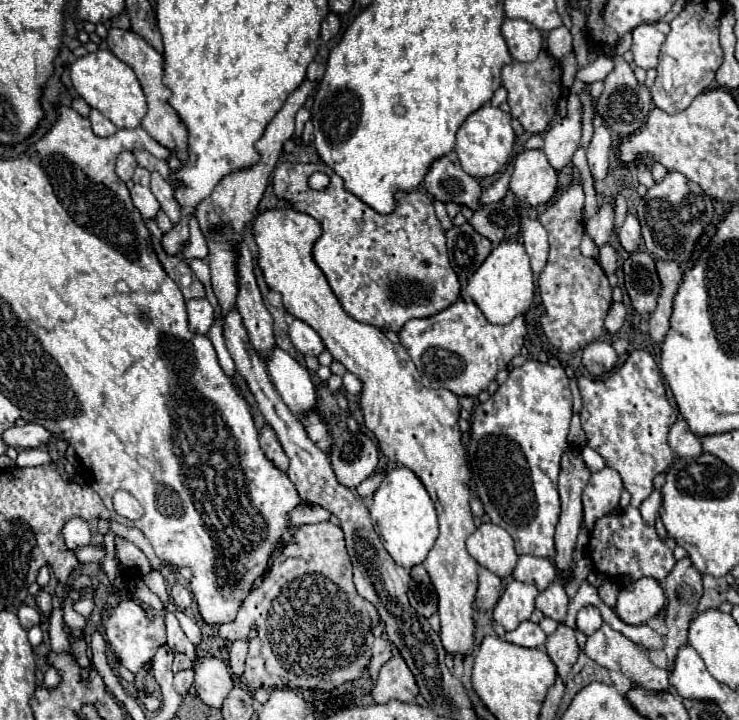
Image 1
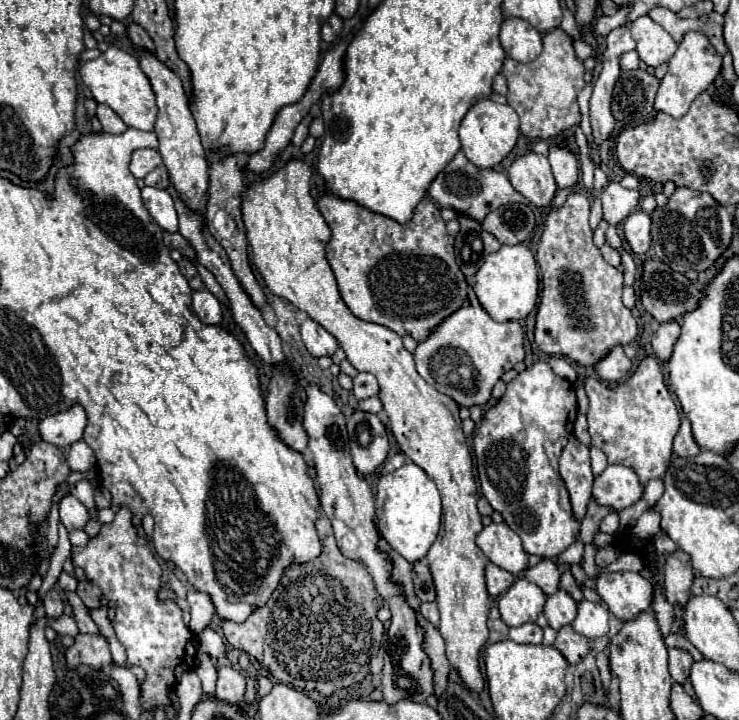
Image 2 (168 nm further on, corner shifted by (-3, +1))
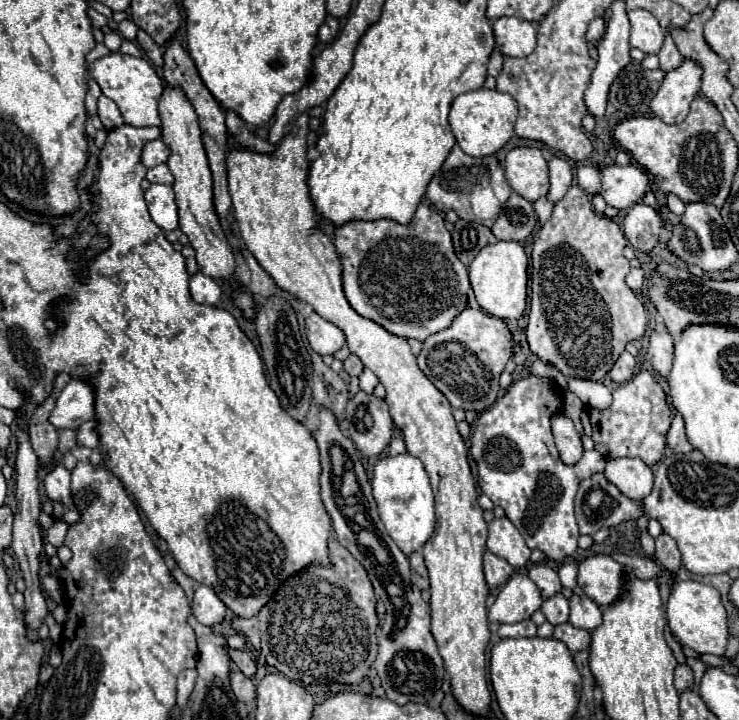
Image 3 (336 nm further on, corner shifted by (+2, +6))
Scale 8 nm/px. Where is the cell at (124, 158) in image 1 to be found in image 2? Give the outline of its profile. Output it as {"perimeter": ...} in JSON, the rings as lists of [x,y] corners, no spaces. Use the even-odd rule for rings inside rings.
{"perimeter":[[[138,149],[132,155],[130,171],[132,171],[134,177],[144,179],[150,171],[154,171],[160,165],[162,165],[162,157],[160,157],[160,153],[156,149]]]}

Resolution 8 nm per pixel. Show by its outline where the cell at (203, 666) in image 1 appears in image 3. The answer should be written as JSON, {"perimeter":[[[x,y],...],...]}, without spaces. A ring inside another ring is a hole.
{"perimeter":[[[233,670],[229,674],[229,682],[231,682],[231,690],[233,690],[233,694],[237,696],[239,702],[249,704],[249,702],[255,700],[255,684],[253,684],[253,680],[243,676],[239,670]]]}

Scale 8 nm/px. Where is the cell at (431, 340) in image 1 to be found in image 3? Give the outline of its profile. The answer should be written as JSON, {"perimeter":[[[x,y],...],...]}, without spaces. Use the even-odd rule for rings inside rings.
{"perimeter":[[[465,308],[453,324],[431,334],[417,356],[423,374],[447,396],[453,408],[483,412],[499,394],[499,374],[513,356],[513,334],[509,326],[483,310]]]}

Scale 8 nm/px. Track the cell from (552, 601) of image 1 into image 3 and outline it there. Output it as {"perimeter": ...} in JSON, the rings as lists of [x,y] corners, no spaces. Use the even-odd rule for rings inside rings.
{"perimeter":[[[555,594],[553,598],[543,602],[541,612],[545,614],[547,622],[551,622],[553,626],[563,624],[563,622],[569,620],[569,602],[567,602],[567,598],[563,594]]]}

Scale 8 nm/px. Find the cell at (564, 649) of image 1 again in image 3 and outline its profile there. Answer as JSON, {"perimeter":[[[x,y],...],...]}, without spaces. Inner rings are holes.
{"perimeter":[[[569,622],[555,626],[553,638],[565,642],[571,652],[587,650],[587,648],[591,646],[591,636],[589,636],[589,632],[587,632],[587,630],[581,630],[581,628],[575,628],[575,626],[571,626]]]}

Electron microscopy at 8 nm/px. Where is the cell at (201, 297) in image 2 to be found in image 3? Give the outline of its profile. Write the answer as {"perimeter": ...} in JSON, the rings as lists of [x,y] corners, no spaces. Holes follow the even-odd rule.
{"perimeter":[[[201,272],[191,276],[189,290],[191,290],[191,296],[193,296],[195,302],[207,304],[207,306],[215,306],[221,298],[221,288],[215,284],[215,280],[201,274]]]}

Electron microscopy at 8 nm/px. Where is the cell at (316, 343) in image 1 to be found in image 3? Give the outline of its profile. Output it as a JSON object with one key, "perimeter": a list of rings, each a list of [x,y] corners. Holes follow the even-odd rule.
{"perimeter":[[[311,314],[305,320],[305,334],[307,334],[311,348],[321,356],[333,354],[345,344],[343,332],[335,324],[323,320],[319,314]]]}

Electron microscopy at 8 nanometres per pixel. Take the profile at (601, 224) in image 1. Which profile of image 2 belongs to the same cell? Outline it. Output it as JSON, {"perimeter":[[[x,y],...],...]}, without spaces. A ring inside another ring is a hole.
{"perimeter":[[[612,181],[604,187],[600,199],[604,207],[604,219],[612,225],[618,225],[638,207],[640,193],[638,189],[626,189],[618,181]]]}

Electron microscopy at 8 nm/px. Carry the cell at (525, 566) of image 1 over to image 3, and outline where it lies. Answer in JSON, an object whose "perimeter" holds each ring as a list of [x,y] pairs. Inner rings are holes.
{"perimeter":[[[533,564],[529,568],[529,578],[537,584],[543,598],[551,598],[553,594],[561,592],[561,588],[563,588],[557,572],[547,564]]]}

